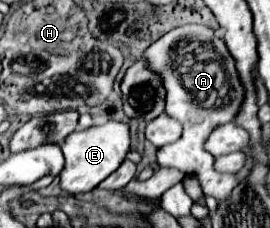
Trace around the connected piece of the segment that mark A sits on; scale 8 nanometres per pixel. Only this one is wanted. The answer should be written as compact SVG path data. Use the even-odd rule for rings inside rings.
M188 23L168 31L164 37L152 43L152 47L144 51L142 59L148 63L148 69L154 71L164 83L164 113L182 123L182 137L176 143L158 149L158 165L176 167L186 175L198 177L204 193L216 197L218 201L230 199L234 187L238 187L242 179L216 171L216 157L204 147L210 133L216 127L234 121L244 103L244 85L226 43L214 35L212 27Z

